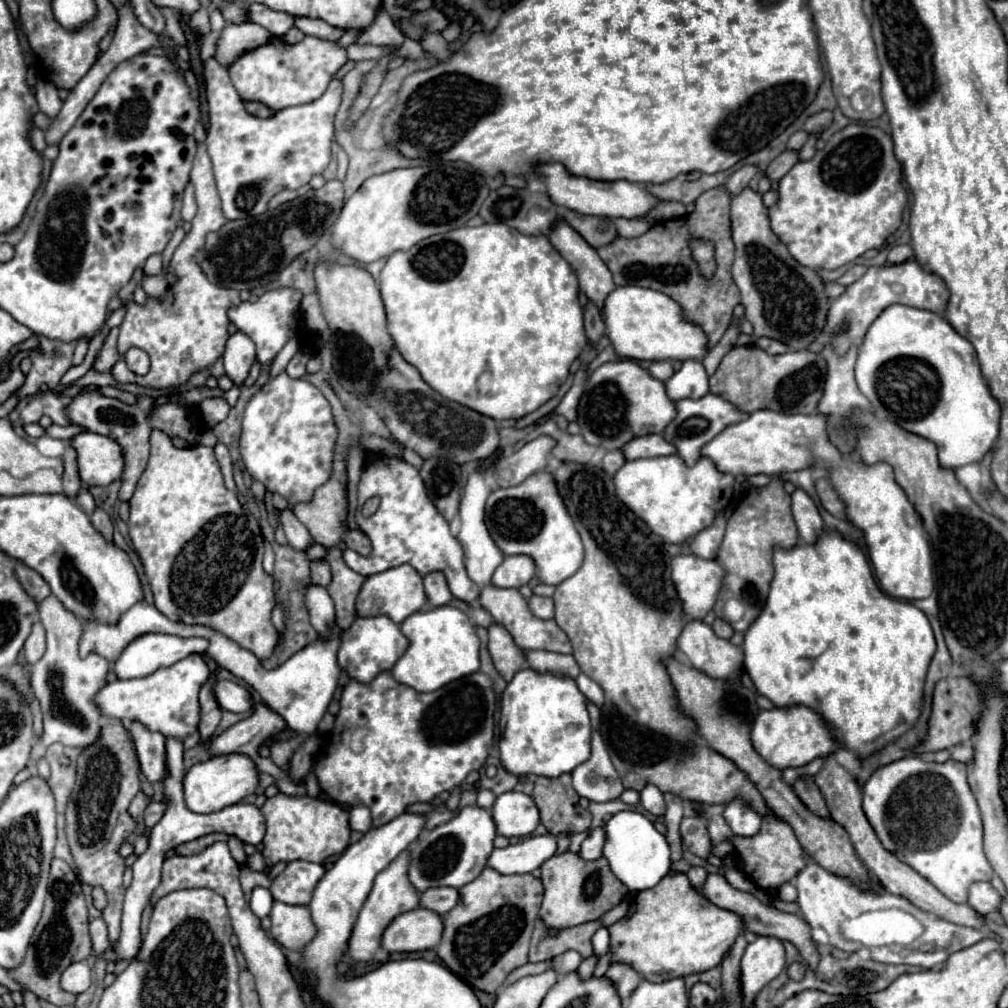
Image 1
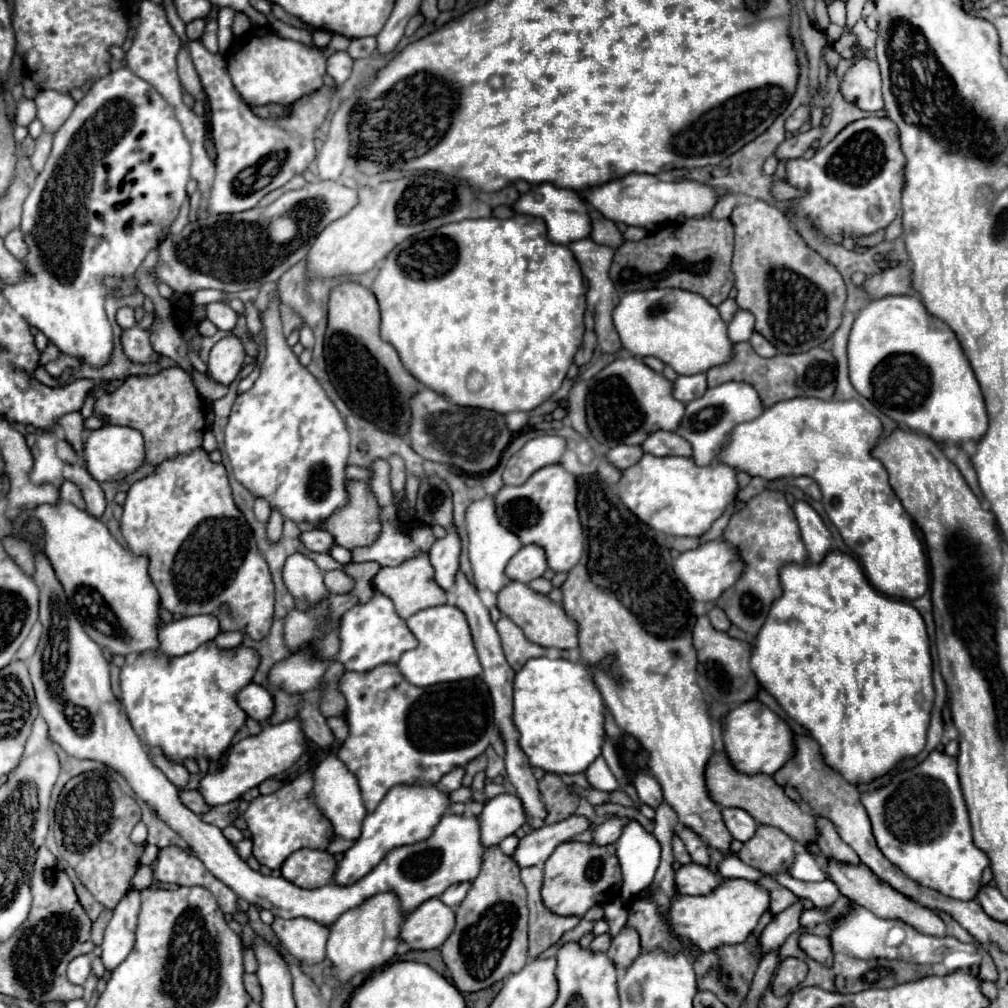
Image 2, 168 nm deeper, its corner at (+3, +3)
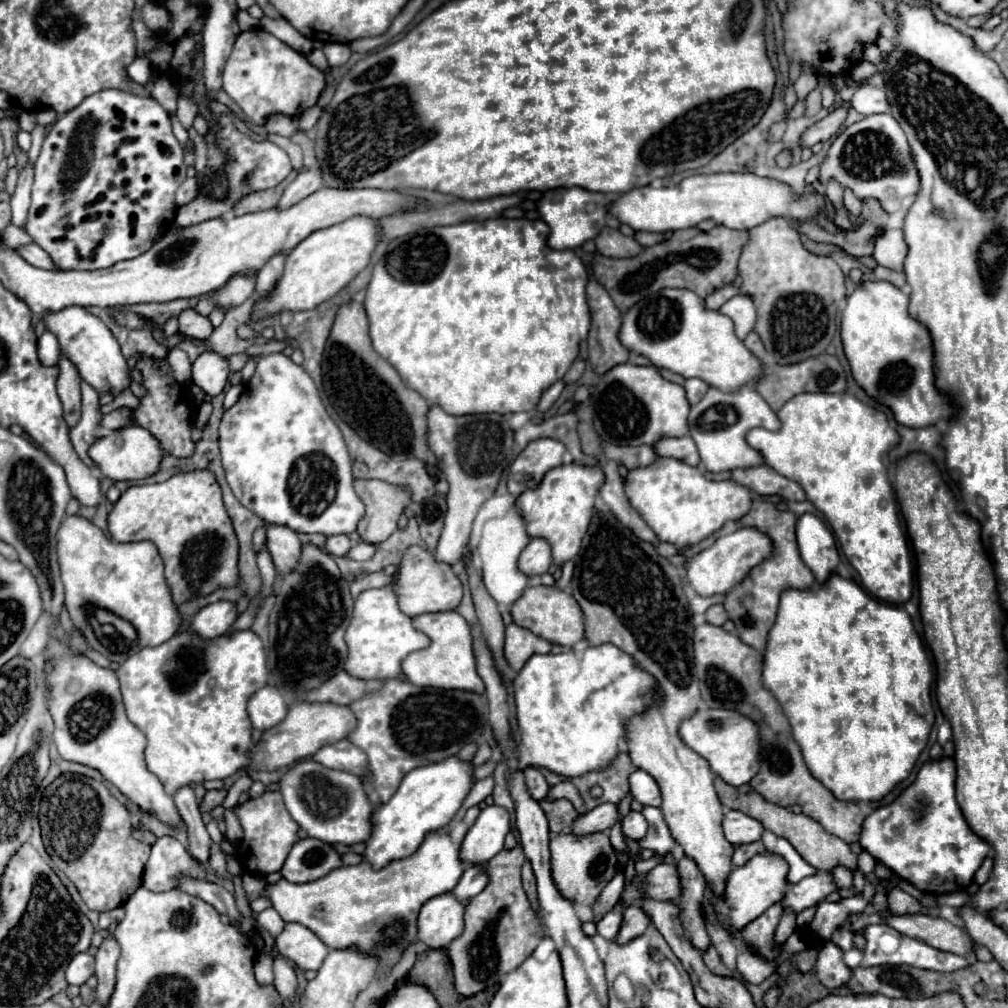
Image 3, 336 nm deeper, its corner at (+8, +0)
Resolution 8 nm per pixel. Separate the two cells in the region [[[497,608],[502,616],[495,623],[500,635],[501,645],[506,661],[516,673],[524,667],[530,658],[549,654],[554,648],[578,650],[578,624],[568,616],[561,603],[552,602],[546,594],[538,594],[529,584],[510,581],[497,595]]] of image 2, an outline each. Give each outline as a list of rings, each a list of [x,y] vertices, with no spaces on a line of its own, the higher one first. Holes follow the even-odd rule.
[[[510,581],[504,586],[497,597],[497,608],[502,616],[510,618],[516,626],[521,628],[530,642],[544,646],[549,651],[552,650],[551,646],[560,650],[568,650],[568,648],[578,650],[578,624],[576,620],[568,616],[561,603],[552,602],[550,597],[546,594],[538,594],[529,584],[516,581]]]
[[[503,616],[495,623],[500,635],[501,645],[506,661],[516,673],[524,667],[530,658],[549,654],[549,650],[539,644],[530,642],[523,630],[516,626],[510,618]]]

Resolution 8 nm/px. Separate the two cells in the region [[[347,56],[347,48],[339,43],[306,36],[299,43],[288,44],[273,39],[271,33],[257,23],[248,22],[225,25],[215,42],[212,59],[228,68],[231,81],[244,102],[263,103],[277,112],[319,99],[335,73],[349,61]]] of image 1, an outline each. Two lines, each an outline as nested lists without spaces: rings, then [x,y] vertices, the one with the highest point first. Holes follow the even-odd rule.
[[[248,22],[242,23],[242,25],[228,23],[215,42],[212,59],[215,59],[219,65],[228,68],[243,53],[252,51],[270,41],[273,41],[271,33],[257,23]]]
[[[306,36],[303,41],[294,44],[273,39],[265,45],[243,53],[228,67],[228,72],[244,102],[263,103],[273,112],[277,112],[319,99],[327,91],[335,73],[349,61],[347,56],[347,48],[343,45],[313,36]]]

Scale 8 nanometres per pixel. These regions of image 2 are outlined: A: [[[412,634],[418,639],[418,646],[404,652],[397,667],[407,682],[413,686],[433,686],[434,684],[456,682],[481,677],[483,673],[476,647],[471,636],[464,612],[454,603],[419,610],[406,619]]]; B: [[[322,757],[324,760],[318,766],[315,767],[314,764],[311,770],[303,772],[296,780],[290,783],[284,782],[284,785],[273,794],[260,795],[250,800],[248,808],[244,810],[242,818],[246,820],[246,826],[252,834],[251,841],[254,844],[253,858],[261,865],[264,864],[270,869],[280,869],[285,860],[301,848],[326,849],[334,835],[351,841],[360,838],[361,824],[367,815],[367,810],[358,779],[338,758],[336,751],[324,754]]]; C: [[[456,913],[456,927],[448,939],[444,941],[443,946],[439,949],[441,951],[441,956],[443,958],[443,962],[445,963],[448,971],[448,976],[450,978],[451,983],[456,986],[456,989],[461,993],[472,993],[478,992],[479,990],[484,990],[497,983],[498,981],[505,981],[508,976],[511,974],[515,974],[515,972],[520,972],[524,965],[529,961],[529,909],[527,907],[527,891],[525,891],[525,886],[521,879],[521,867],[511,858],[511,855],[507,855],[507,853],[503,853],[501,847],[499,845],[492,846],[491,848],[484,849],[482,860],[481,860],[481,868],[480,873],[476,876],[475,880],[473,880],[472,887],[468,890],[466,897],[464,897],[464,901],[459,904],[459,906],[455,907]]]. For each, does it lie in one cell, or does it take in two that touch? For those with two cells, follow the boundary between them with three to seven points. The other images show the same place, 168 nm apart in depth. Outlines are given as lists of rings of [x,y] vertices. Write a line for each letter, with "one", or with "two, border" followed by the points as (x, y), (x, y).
A: one
B: two, border (310, 770), (312, 778), (311, 799), (318, 811), (330, 824), (333, 835)
C: one

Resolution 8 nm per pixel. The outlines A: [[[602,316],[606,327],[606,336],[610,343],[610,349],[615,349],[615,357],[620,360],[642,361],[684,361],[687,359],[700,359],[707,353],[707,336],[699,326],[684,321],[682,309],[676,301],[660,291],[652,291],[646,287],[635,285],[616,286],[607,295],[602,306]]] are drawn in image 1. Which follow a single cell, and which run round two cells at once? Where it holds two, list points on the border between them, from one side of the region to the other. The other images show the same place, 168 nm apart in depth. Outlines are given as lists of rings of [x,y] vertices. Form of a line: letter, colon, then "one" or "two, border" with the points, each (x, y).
A: one

